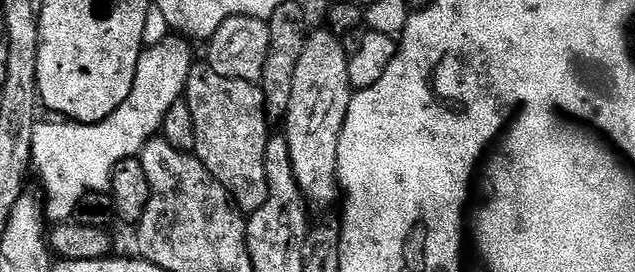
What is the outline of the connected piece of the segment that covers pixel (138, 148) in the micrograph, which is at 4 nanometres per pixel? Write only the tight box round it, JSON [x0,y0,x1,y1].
[31,34,197,222]

